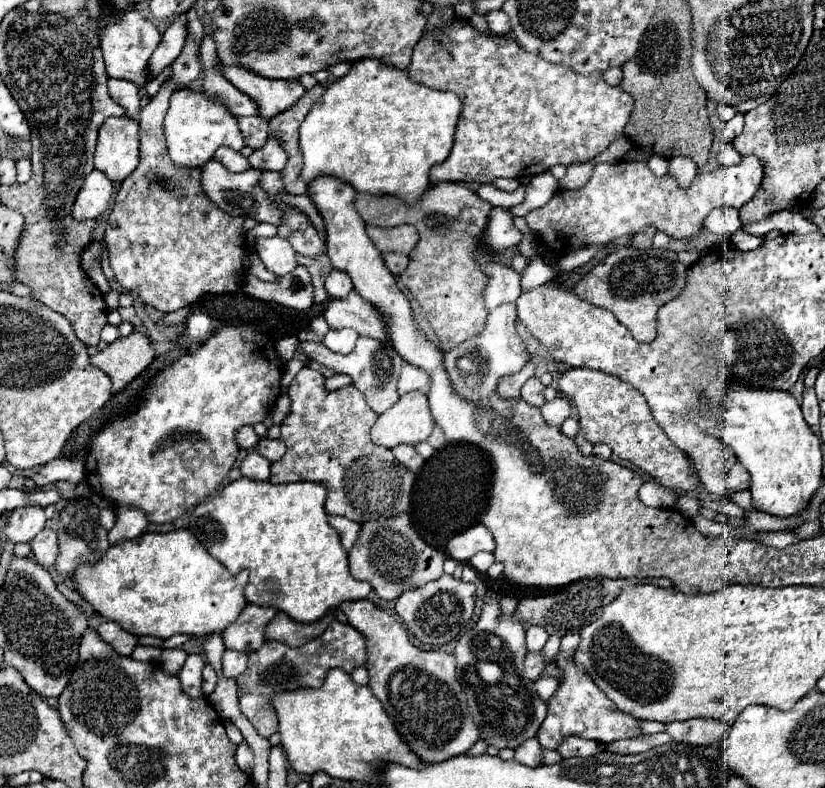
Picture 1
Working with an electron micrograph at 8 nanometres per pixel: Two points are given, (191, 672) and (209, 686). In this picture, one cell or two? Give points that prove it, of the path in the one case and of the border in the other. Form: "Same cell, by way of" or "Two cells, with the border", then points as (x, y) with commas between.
Two cells, with the border (205, 697), (205, 693), (203, 692), (202, 687), (202, 671), (203, 668), (206, 666), (207, 662)

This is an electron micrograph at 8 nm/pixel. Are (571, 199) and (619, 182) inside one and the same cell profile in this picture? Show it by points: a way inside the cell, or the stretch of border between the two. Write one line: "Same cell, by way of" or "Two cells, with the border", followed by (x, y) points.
Same cell, by way of (594, 192)

